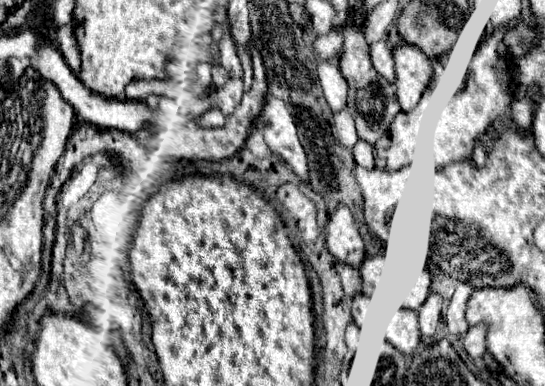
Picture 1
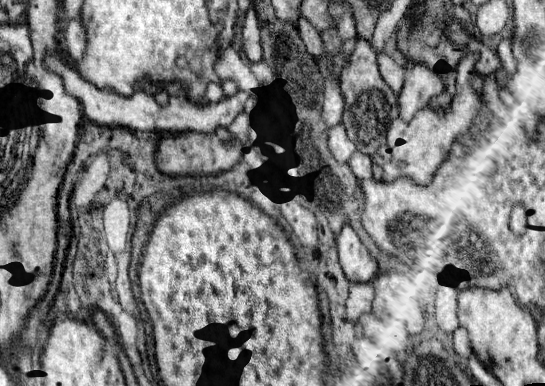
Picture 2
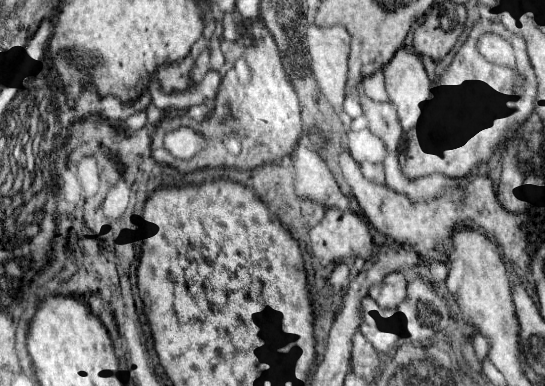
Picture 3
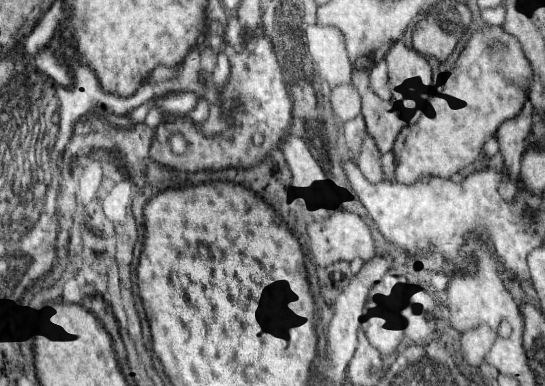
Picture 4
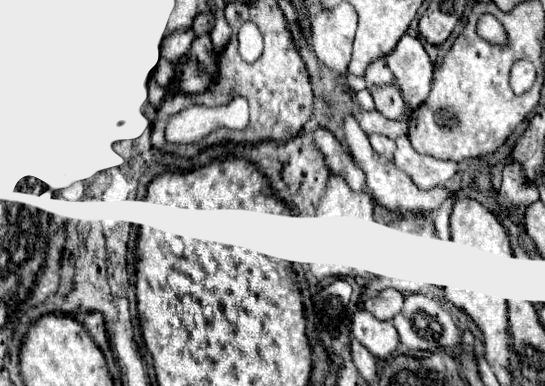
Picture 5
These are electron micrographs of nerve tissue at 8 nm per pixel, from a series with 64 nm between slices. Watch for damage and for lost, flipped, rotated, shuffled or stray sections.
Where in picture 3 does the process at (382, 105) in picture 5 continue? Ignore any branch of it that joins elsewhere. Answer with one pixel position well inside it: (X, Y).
(383, 120)

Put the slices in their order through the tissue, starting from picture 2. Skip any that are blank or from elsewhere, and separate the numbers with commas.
2, 1, 4, 3, 5

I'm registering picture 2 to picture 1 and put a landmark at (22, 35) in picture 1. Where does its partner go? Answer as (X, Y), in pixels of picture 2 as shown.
(25, 34)

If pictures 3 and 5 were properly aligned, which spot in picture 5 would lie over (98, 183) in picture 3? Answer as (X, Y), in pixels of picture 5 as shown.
(98, 180)

